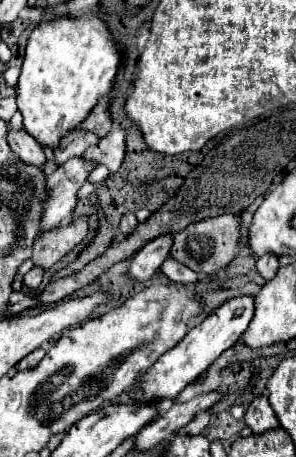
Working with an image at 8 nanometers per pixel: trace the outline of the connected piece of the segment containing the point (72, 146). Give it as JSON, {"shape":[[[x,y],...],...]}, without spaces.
{"shape":[[[69,132],[69,134],[65,134],[59,142],[59,146],[53,150],[55,166],[65,164],[73,156],[83,156],[83,152],[97,142],[99,142],[99,138],[91,132]]]}

